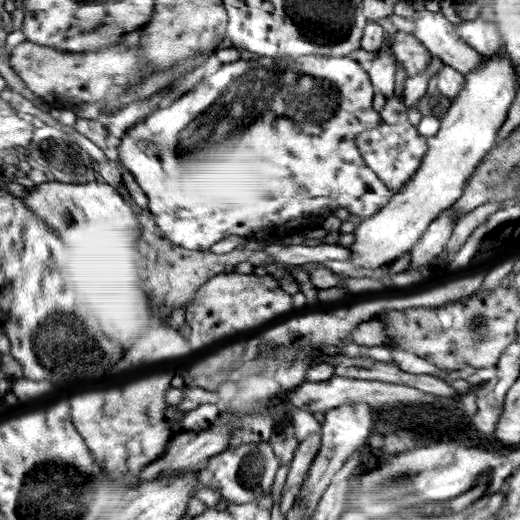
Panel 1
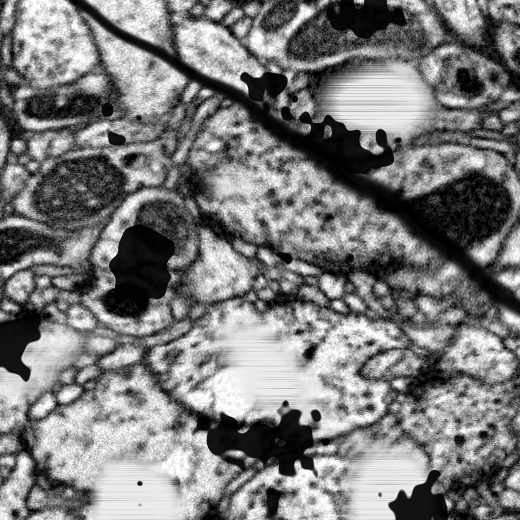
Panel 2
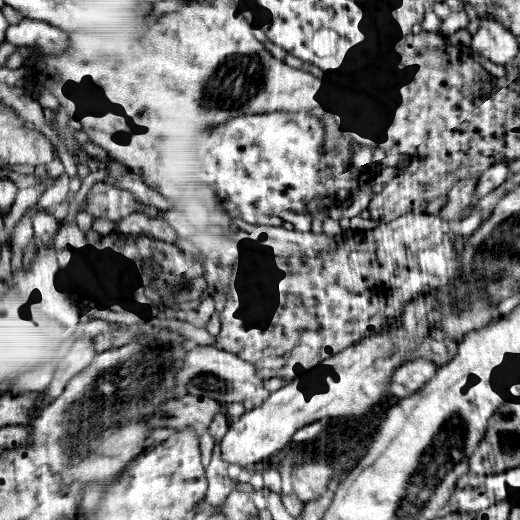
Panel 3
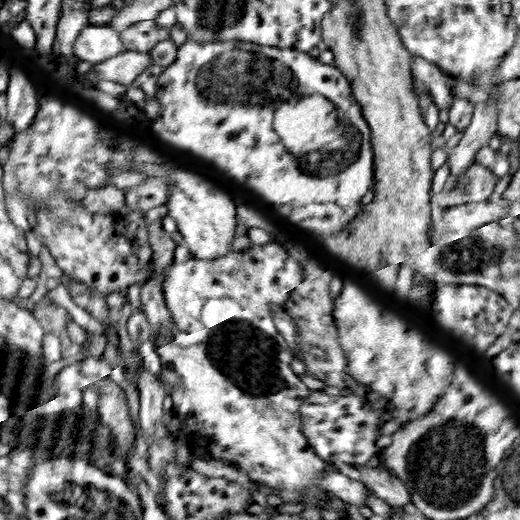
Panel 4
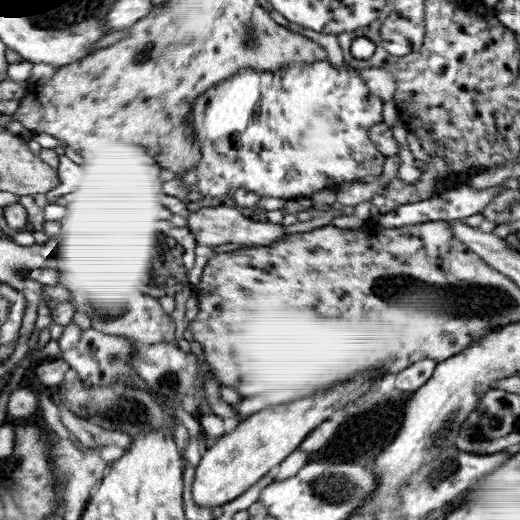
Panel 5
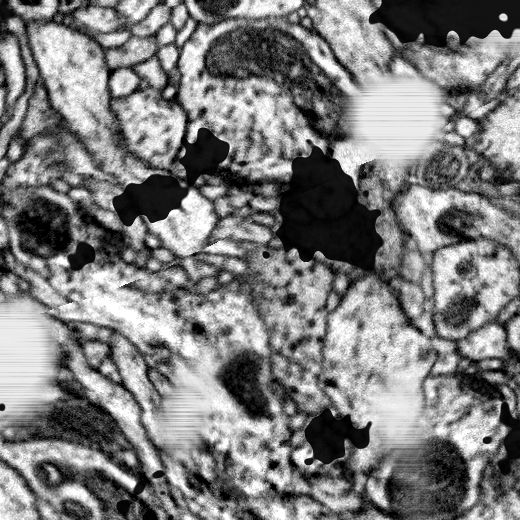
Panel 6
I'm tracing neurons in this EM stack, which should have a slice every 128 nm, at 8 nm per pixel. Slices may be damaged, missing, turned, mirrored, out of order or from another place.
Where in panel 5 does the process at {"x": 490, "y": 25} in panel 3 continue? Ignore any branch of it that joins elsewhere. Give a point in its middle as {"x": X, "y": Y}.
{"x": 513, "y": 11}

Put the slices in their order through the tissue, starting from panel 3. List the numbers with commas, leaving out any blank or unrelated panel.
3, 5, 2, 1, 6, 4

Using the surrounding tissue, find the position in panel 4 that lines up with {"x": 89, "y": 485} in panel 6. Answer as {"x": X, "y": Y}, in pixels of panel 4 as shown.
{"x": 74, "y": 500}

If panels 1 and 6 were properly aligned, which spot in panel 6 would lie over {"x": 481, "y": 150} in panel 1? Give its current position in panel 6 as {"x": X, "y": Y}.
{"x": 73, "y": 129}

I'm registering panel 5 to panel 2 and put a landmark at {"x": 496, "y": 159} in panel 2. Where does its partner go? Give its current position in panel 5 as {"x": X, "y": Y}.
{"x": 515, "y": 342}

